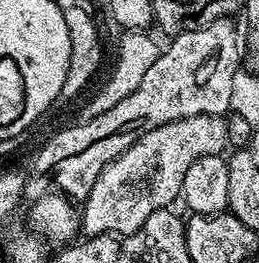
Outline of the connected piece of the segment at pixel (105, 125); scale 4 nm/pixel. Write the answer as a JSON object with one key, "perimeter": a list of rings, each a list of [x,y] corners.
{"perimeter":[[[223,19],[177,34],[171,40],[174,42],[159,52],[156,63],[148,67],[144,79],[140,79],[140,87],[136,87],[128,99],[120,99],[116,107],[108,107],[108,111],[95,117],[86,117],[79,125],[70,125],[47,139],[34,161],[32,185],[38,191],[53,187],[71,199],[85,199],[100,171],[115,161],[143,131],[196,115],[229,114],[238,61],[240,65],[240,33],[234,30],[234,23]]]}

